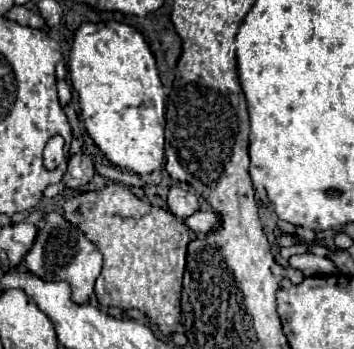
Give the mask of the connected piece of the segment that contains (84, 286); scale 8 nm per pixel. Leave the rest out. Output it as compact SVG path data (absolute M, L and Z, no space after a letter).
M50 211L44 215L44 223L38 227L34 245L24 257L24 267L44 281L66 281L72 287L72 301L86 303L94 293L94 281L102 269L100 249L88 241L88 237L68 223L60 213Z

